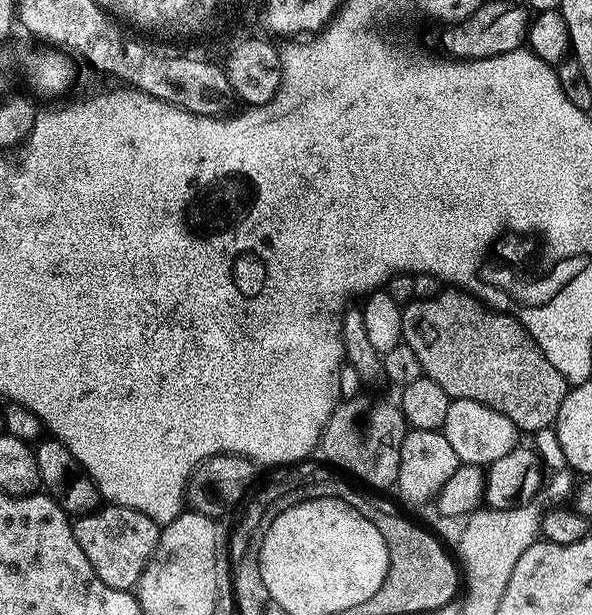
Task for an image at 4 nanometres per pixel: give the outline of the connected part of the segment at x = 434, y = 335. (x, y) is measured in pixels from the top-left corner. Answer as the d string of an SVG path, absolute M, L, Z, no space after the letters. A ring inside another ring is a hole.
M441 290L434 298L412 300L402 308L402 334L404 335L403 344L410 346L410 350L418 358L421 373L429 376L434 382L438 382L438 386L442 386L442 390L446 390L446 394L451 396L453 400L482 402L482 406L490 406L490 410L498 410L498 414L506 414L506 418L510 418L510 422L514 422L514 426L521 433L540 432L543 428L551 429L555 425L556 415L566 398L570 385L562 374L558 374L558 370L554 370L554 366L550 366L546 354L542 354L542 350L536 345L532 335L516 321L515 316L507 312L495 311L489 305L463 290Z

